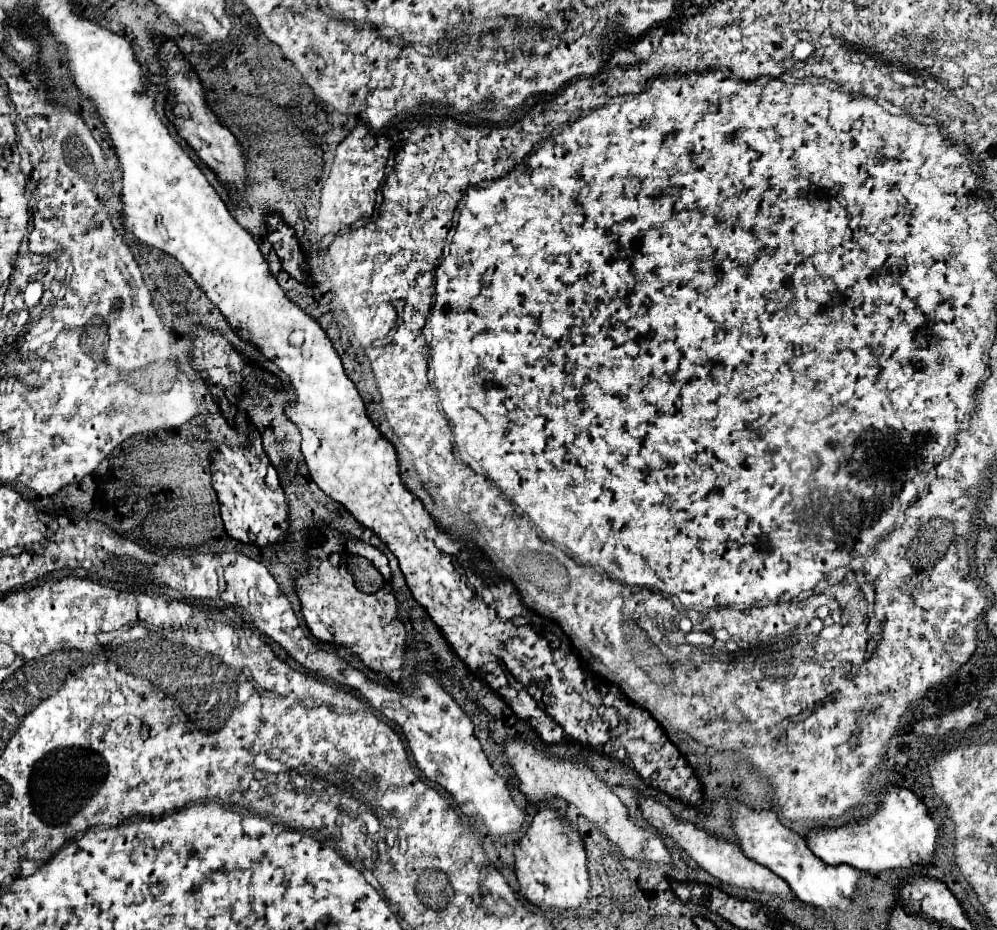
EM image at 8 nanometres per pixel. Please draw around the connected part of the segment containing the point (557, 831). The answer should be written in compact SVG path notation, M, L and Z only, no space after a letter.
M540 809L526 835L514 849L516 855L516 877L524 897L542 909L578 911L588 899L588 867L582 841L574 827L570 827L554 809Z

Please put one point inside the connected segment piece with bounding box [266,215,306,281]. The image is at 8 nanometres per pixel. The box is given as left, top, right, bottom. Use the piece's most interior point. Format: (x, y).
(282, 237)

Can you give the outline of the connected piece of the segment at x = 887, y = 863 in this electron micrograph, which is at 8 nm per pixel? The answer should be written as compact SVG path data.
M888 787L882 805L874 817L856 825L844 825L832 831L812 831L808 835L810 851L828 865L852 865L866 873L888 869L906 869L914 865L932 865L938 843L938 823L930 817L924 803L906 789Z

